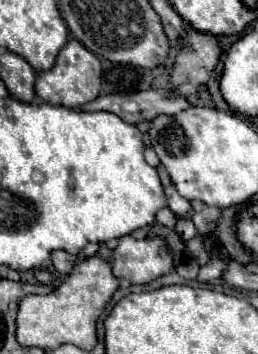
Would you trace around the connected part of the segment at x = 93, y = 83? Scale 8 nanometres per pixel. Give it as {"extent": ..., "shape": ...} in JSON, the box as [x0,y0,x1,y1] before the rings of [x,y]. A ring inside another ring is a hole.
{"extent":[34,39,102,109],"shape":[[[72,39],[60,49],[54,67],[38,73],[36,85],[34,85],[36,97],[50,105],[62,105],[62,107],[72,107],[72,109],[82,107],[84,103],[94,101],[100,93],[100,77],[98,77],[100,69],[102,69],[102,65],[100,65],[98,57],[94,53],[90,53],[84,45],[80,45],[80,41]]]}

